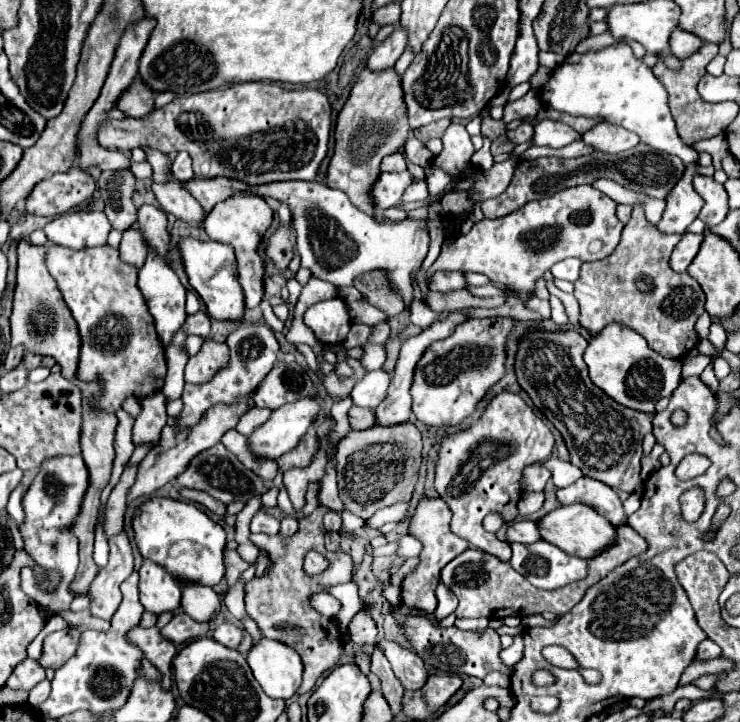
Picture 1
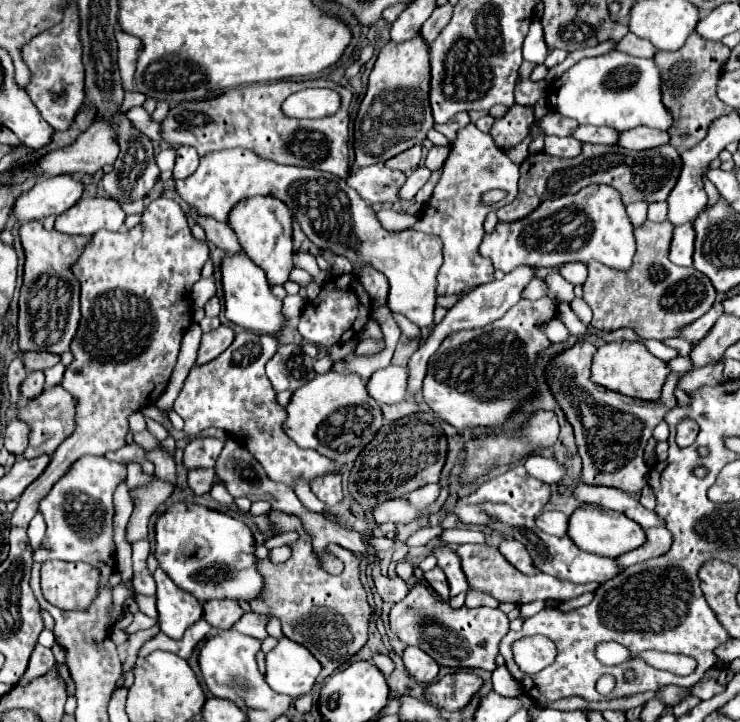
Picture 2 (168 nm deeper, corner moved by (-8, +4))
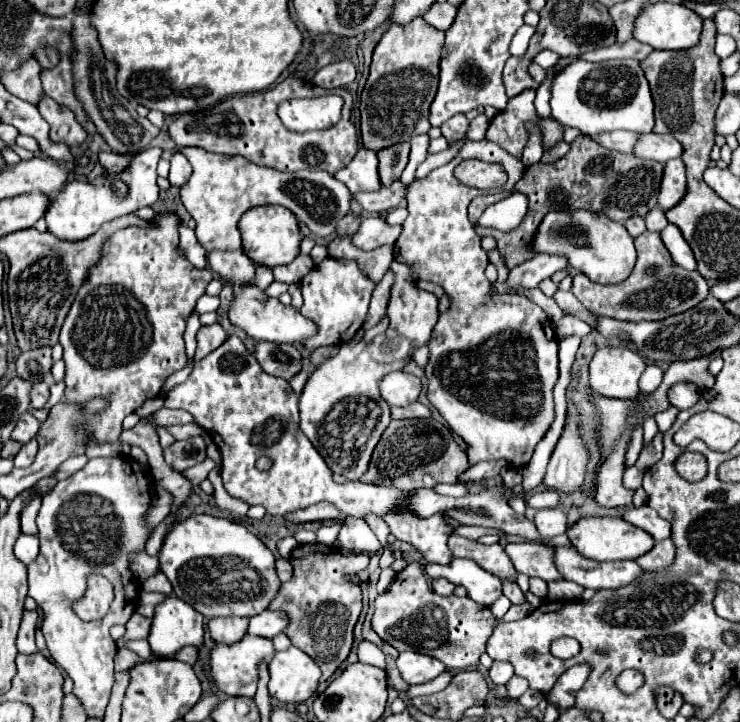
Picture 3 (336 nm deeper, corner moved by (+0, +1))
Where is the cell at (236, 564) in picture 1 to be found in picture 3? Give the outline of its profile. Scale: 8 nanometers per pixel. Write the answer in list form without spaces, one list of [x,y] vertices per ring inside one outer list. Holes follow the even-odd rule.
[[[306,545],[292,551],[292,579],[280,585],[270,609],[288,613],[288,629],[284,633],[294,647],[308,653],[322,669],[322,683],[326,683],[340,663],[348,657],[354,643],[354,625],[362,613],[362,591],[348,581],[348,575],[358,575],[368,567],[368,553],[340,553],[340,549],[312,549]]]

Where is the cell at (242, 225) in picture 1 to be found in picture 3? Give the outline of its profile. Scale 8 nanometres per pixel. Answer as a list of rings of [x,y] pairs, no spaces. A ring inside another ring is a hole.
[[[264,205],[264,207],[248,209],[244,213],[244,217],[240,219],[240,235],[242,235],[244,253],[256,265],[264,265],[268,269],[286,265],[286,263],[294,261],[300,253],[302,235],[298,229],[298,219],[282,205]]]

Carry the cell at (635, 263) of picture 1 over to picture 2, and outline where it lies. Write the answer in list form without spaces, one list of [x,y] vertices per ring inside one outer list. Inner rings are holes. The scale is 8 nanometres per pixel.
[[[646,222],[644,226],[634,230],[636,236],[636,258],[630,270],[614,270],[606,268],[600,262],[588,262],[588,280],[584,282],[584,300],[592,308],[594,318],[590,326],[596,330],[618,330],[618,328],[632,328],[638,336],[642,338],[654,338],[654,340],[664,340],[664,338],[674,338],[678,336],[680,326],[686,326],[688,322],[694,322],[702,314],[710,310],[710,306],[716,300],[716,290],[710,282],[708,276],[702,276],[696,268],[680,268],[668,260],[668,246],[672,238],[674,226],[670,222]]]

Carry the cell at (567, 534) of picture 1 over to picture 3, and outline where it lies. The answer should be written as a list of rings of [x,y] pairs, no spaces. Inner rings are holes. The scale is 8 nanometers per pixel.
[[[582,517],[580,521],[576,521],[576,525],[568,529],[568,539],[580,555],[594,559],[594,561],[636,559],[654,547],[654,539],[646,531],[626,523],[620,517]]]

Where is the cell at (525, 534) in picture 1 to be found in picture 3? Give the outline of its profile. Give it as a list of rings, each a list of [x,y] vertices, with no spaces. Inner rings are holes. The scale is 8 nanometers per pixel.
[[[540,509],[534,515],[534,523],[544,539],[552,539],[556,535],[566,533],[566,515],[560,509]]]

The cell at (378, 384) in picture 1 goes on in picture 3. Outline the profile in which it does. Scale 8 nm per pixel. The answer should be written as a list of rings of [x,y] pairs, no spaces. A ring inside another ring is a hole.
[[[392,371],[380,381],[380,395],[384,397],[384,401],[388,401],[388,405],[406,407],[416,401],[420,389],[420,379],[404,371]]]

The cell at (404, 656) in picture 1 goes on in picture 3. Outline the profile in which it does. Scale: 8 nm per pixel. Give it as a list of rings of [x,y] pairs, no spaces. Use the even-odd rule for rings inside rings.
[[[414,651],[400,653],[400,657],[396,659],[396,665],[398,665],[400,673],[402,673],[402,679],[406,683],[410,683],[410,685],[432,681],[442,671],[446,671],[446,667],[438,659],[432,659],[432,657],[414,653]]]

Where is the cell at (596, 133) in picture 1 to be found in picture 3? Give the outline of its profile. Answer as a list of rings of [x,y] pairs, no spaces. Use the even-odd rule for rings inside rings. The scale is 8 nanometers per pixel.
[[[646,133],[646,135],[640,135],[640,141],[636,141],[634,155],[642,159],[666,163],[668,159],[682,155],[682,145],[672,135]]]

